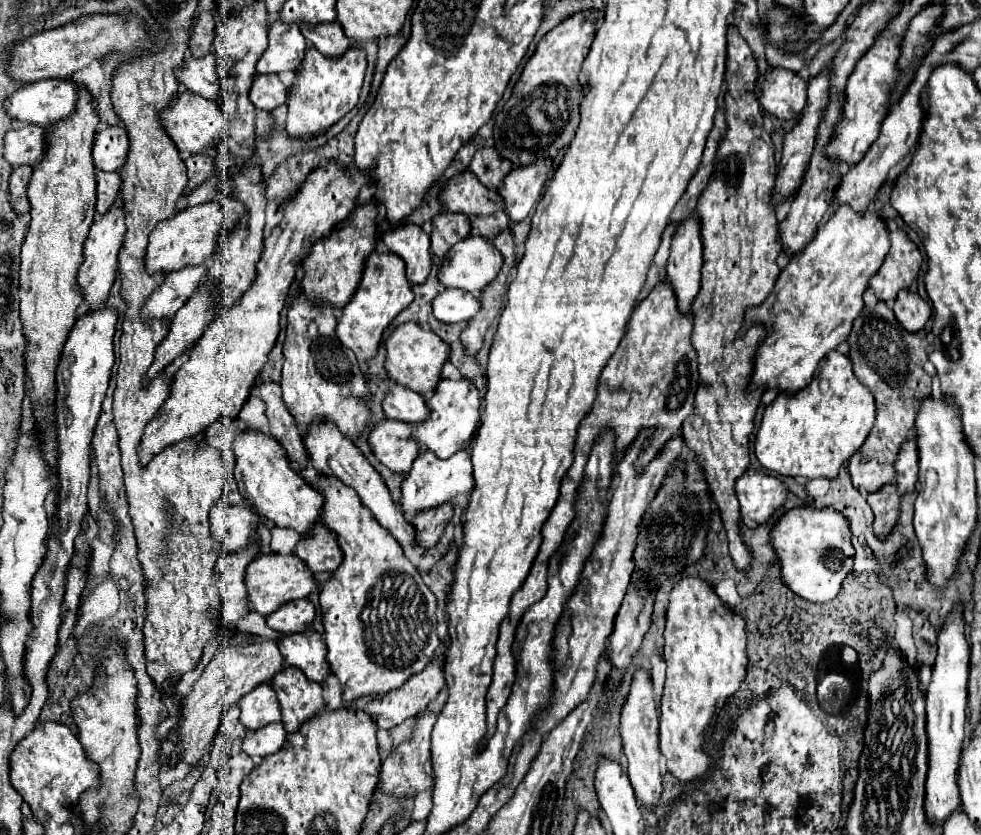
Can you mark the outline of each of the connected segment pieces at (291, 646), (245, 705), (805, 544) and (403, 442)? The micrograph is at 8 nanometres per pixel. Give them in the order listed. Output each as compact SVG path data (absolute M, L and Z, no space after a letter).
M303 631L297 635L279 633L279 651L283 659L299 667L307 679L321 683L329 677L329 665L325 661L327 647L317 631Z
M271 683L257 685L251 693L241 697L241 723L247 729L261 729L267 723L281 721L281 705Z
M797 507L787 511L773 527L773 547L779 557L783 583L795 595L811 603L827 603L835 599L845 577L853 573L855 549L851 545L851 527L847 517L833 507Z
M381 421L369 435L369 445L375 457L391 471L407 475L419 455L419 445L411 437L413 427L401 421Z

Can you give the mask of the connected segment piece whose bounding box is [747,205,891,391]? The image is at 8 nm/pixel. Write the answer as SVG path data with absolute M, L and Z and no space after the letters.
M839 205L835 213L819 225L813 241L807 243L803 251L793 255L787 267L781 269L769 297L761 305L755 305L747 311L747 321L763 321L769 329L767 339L757 351L751 387L779 387L781 391L799 391L811 383L813 373L825 355L849 337L853 321L863 309L863 293L869 287L869 279L881 267L889 247L889 229L885 227L885 217L881 211L865 211L857 215L857 211L853 211L849 205Z

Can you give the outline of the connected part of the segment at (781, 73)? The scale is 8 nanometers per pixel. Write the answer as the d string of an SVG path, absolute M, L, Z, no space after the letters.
M773 69L761 83L761 107L779 119L801 119L807 105L807 81L789 69Z

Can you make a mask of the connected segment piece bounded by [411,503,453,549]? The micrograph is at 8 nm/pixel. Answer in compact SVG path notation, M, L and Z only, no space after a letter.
M443 503L437 509L427 509L427 511L419 511L411 523L417 527L419 531L419 543L421 547L433 547L437 543L437 539L441 537L445 525L449 523L449 519L453 517L453 503Z

